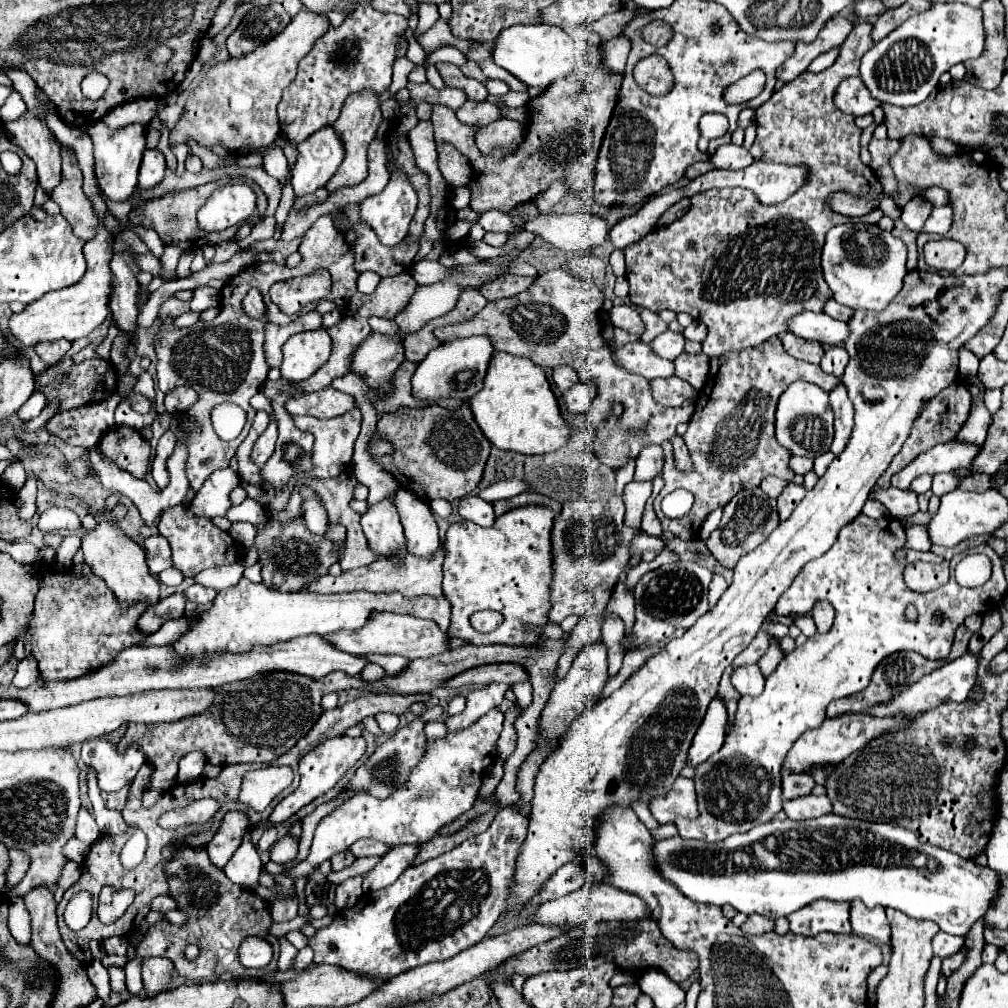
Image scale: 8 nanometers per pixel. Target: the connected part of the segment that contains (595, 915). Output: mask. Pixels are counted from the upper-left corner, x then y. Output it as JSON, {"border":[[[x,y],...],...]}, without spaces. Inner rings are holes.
{"border":[[[584,884],[580,890],[570,892],[552,902],[540,904],[538,912],[530,918],[530,924],[546,924],[546,926],[580,926],[580,924],[596,924],[600,920],[638,920],[642,916],[650,916],[650,910],[642,900],[634,894],[628,894],[610,884]]]}

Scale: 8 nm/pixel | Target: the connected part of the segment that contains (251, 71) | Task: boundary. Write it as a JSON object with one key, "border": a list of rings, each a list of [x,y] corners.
{"border":[[[300,10],[270,42],[240,58],[230,58],[208,68],[204,80],[192,90],[192,98],[186,100],[184,114],[170,132],[170,146],[190,146],[190,142],[196,142],[204,148],[222,146],[228,152],[240,152],[244,148],[272,144],[278,138],[276,106],[282,90],[294,80],[298,62],[310,52],[314,40],[318,40],[326,28],[328,24],[322,16],[310,10]]]}

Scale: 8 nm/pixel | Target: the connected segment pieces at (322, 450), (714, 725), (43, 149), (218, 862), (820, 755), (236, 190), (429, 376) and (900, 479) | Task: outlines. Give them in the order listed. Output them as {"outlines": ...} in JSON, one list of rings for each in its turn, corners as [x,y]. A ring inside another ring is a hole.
{"outlines":[[[[350,410],[350,412],[330,418],[330,420],[314,420],[312,416],[293,415],[292,417],[297,428],[308,431],[315,437],[314,452],[312,452],[312,460],[314,460],[312,474],[328,474],[328,478],[334,478],[350,466],[352,454],[354,454],[352,452],[354,442],[358,440],[358,434],[360,434],[360,422],[362,422],[360,410]]],[[[714,698],[708,706],[708,712],[706,712],[700,728],[696,730],[696,736],[688,750],[686,764],[698,766],[698,764],[702,764],[702,760],[712,756],[714,752],[718,752],[718,748],[722,748],[722,740],[726,736],[726,726],[728,726],[726,706],[722,700]]],[[[26,112],[26,116],[16,122],[4,122],[4,128],[12,136],[14,144],[34,160],[38,182],[50,196],[62,178],[62,156],[54,134],[48,130],[44,120],[36,118],[32,112]]],[[[228,812],[222,820],[220,830],[214,834],[212,842],[206,846],[206,852],[210,856],[210,862],[216,868],[224,868],[226,862],[232,858],[232,854],[238,850],[242,842],[242,834],[248,826],[248,816],[246,812]]],[[[858,714],[828,718],[824,720],[822,728],[804,732],[794,742],[784,760],[784,770],[790,774],[808,774],[810,768],[818,768],[824,764],[838,764],[838,760],[844,760],[846,756],[850,756],[850,752],[858,752],[858,748],[862,748],[866,740],[878,736],[878,732],[884,732],[886,728],[904,728],[906,724],[910,724],[910,720],[874,720],[872,716],[858,716]]],[[[224,184],[198,210],[198,226],[206,232],[220,232],[246,222],[254,210],[256,194],[248,184]]],[[[470,336],[454,342],[444,342],[440,348],[430,350],[428,356],[418,364],[412,376],[412,394],[418,400],[426,400],[428,406],[436,404],[440,398],[470,400],[482,388],[482,380],[486,376],[492,354],[494,346],[490,340],[486,340],[486,336]]],[[[950,440],[944,444],[936,444],[928,452],[914,458],[904,470],[892,476],[892,486],[906,490],[910,482],[922,474],[938,474],[938,472],[954,472],[958,468],[972,470],[972,460],[980,452],[982,446],[966,442],[966,440]]]]}

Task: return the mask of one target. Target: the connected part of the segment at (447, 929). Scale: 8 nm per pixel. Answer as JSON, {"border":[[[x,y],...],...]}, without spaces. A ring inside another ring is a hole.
{"border":[[[506,806],[496,814],[486,832],[468,838],[438,858],[408,868],[388,888],[366,892],[356,902],[356,906],[340,910],[326,928],[316,930],[316,934],[308,938],[308,946],[314,950],[314,964],[332,964],[366,978],[388,980],[422,964],[448,960],[458,952],[478,944],[508,906],[514,884],[516,858],[520,854],[526,832],[528,818],[516,812],[516,806]]]}

